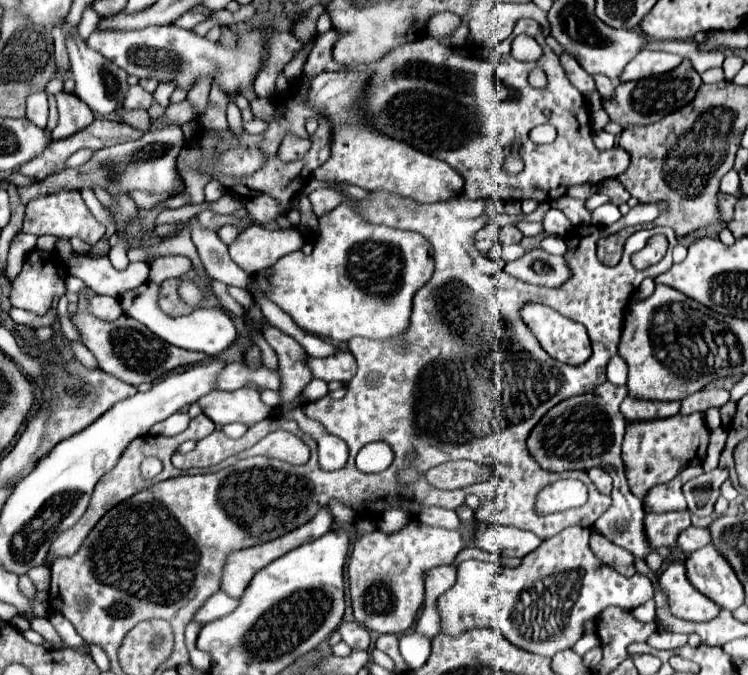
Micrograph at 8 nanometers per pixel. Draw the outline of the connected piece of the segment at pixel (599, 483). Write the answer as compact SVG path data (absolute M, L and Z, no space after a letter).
M591 468L587 474L589 474L589 478L593 480L593 484L597 486L599 492L611 494L611 476L607 474L607 470L603 470L603 468Z

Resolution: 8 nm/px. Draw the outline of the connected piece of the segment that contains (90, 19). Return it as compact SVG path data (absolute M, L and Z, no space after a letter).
M89 4L87 8L85 8L85 12L83 12L83 16L81 16L81 22L79 22L79 34L81 34L81 38L87 38L87 36L91 36L91 32L95 32L97 30L97 26L99 26L99 20L101 20L101 16L93 10L93 6Z

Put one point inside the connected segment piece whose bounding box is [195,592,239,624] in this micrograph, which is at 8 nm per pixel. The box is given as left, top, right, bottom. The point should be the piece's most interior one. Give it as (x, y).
(219, 605)

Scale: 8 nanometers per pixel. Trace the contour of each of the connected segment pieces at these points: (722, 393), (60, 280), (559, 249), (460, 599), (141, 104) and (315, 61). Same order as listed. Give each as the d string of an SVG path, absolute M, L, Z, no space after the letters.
M703 388L681 401L680 413L689 415L695 412L705 412L709 408L723 407L730 400L730 393L724 389Z
M33 248L25 258L21 274L13 280L11 304L43 316L51 308L51 300L55 296L61 298L65 294L65 278L67 278L67 264L59 258L59 254L55 250L45 252L45 250Z
M557 236L545 238L545 240L541 242L541 248L543 248L545 252L557 254L557 256L563 256L563 252L567 252L567 244L565 244L561 238L557 238Z
M571 526L559 532L557 536L545 540L539 548L529 552L519 566L499 566L491 562L465 560L457 566L457 582L451 590L447 590L439 598L441 612L441 632L461 634L467 628L495 628L505 634L515 646L525 648L527 652L539 656L553 656L555 652L573 648L575 642L583 636L583 624L587 620L595 620L607 606L621 606L625 610L633 610L653 598L651 582L645 576L625 578L609 564L603 564L589 548L589 528Z
M139 84L131 86L127 92L127 100L125 100L125 108L145 108L149 110L149 106L153 104L153 94L149 94L147 90L143 90Z
M329 30L325 34L319 34L315 38L315 44L313 44L313 50L305 62L305 76L315 76L317 72L323 72L323 70L341 70L345 66L337 64L333 60L333 44L339 40L339 32L337 30Z

